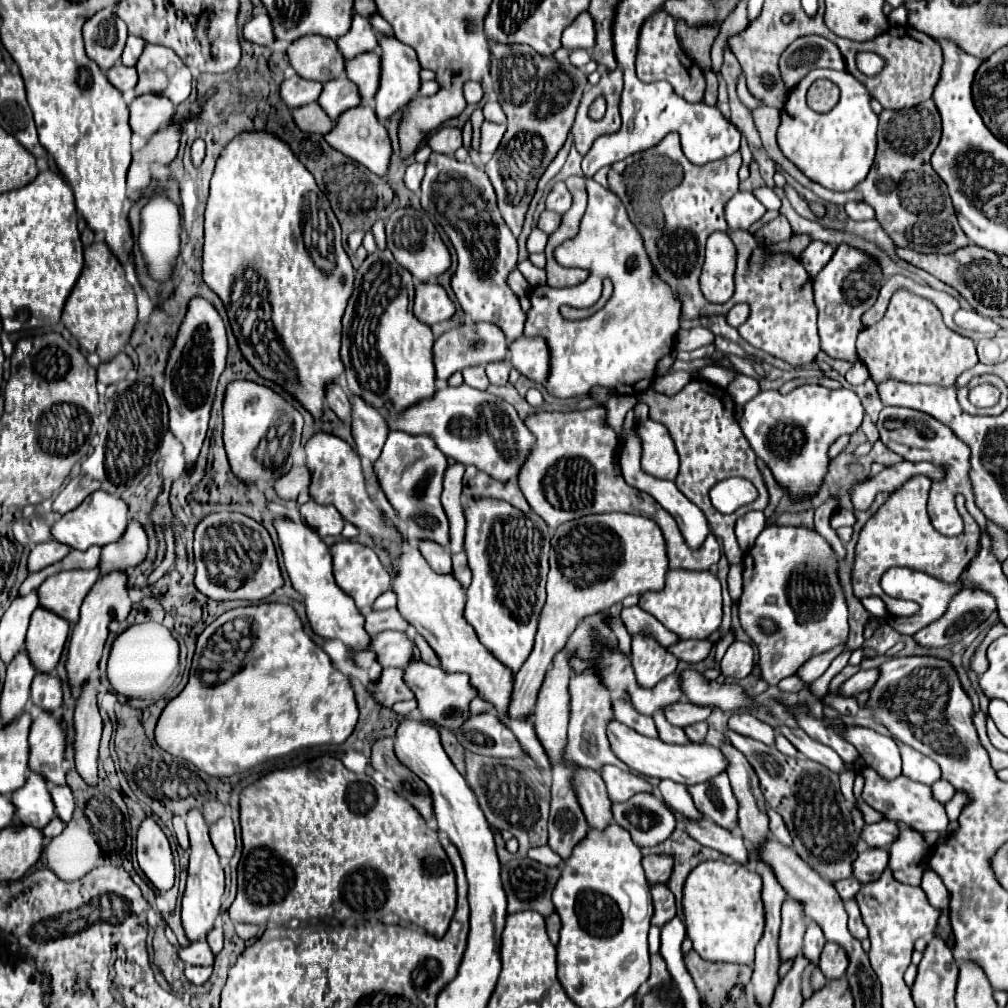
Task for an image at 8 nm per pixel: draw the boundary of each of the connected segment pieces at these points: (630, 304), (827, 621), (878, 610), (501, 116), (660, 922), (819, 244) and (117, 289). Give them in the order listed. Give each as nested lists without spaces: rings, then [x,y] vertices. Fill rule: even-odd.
[[[585,177],[587,187],[589,187],[589,205],[587,211],[581,219],[581,229],[575,239],[567,240],[563,245],[555,249],[554,256],[557,262],[564,267],[577,267],[591,271],[593,275],[607,275],[615,287],[611,299],[607,305],[593,313],[587,319],[581,321],[567,321],[559,313],[559,307],[555,305],[555,295],[545,295],[545,287],[535,287],[531,291],[531,309],[527,313],[527,323],[525,323],[525,335],[535,337],[541,335],[547,339],[549,351],[551,351],[551,373],[545,383],[547,391],[555,397],[567,399],[567,397],[577,397],[577,395],[587,395],[591,387],[603,385],[603,387],[613,387],[619,393],[625,395],[639,395],[645,389],[651,387],[653,377],[655,377],[655,367],[657,361],[673,351],[673,341],[675,333],[679,331],[679,317],[681,317],[681,301],[679,297],[659,281],[653,263],[649,261],[649,255],[643,247],[641,233],[637,233],[637,227],[629,221],[627,209],[621,203],[621,199],[605,189],[599,187],[599,183],[593,183],[593,177]]]
[[[771,525],[755,541],[753,549],[745,553],[743,559],[743,592],[739,601],[739,619],[747,635],[755,641],[759,649],[761,676],[770,686],[777,685],[783,678],[795,675],[809,658],[837,647],[847,641],[847,601],[843,587],[839,583],[837,555],[831,545],[813,529],[791,527],[791,525]],[[761,619],[771,619],[777,631],[767,635],[761,629]]]
[[[865,597],[865,599],[861,599],[861,603],[871,615],[887,617],[887,609],[885,609],[885,603],[881,601],[881,597]]]
[[[485,103],[483,113],[485,113],[485,119],[489,119],[493,123],[506,123],[507,118],[499,103]]]
[[[665,885],[651,887],[651,895],[653,895],[653,909],[655,909],[651,918],[651,925],[663,927],[665,923],[669,923],[677,915],[675,897],[669,891],[669,887],[665,887]]]
[[[813,241],[801,253],[801,261],[805,263],[805,269],[809,271],[809,275],[815,277],[829,263],[829,259],[833,257],[833,253],[835,253],[835,247],[833,245],[823,243],[823,241]]]
[[[93,243],[85,247],[85,267],[65,303],[61,321],[75,335],[79,345],[89,353],[97,353],[101,361],[113,359],[131,337],[137,321],[135,291],[125,279],[121,261],[107,243]]]

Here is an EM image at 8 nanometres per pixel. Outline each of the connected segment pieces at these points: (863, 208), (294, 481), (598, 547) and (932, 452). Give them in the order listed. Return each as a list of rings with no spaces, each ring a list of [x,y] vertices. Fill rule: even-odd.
[[[849,201],[845,205],[845,211],[855,221],[865,221],[865,219],[873,219],[875,217],[873,207],[871,205],[865,205],[865,201]]]
[[[297,465],[293,467],[289,473],[281,475],[277,481],[271,483],[271,487],[275,489],[275,493],[281,499],[297,499],[297,495],[309,487],[309,471],[305,465]]]
[[[603,513],[561,525],[551,539],[549,565],[547,601],[539,615],[535,647],[515,675],[509,707],[511,717],[525,717],[531,713],[541,687],[541,677],[545,677],[545,669],[549,669],[553,653],[565,649],[569,633],[573,633],[587,615],[605,611],[613,603],[623,601],[627,595],[659,591],[665,583],[669,559],[663,533],[653,519],[631,513]]]
[[[885,407],[885,411],[879,413],[877,429],[879,429],[879,435],[883,437],[883,445],[893,453],[901,455],[905,461],[913,461],[913,463],[929,461],[933,465],[945,465],[946,476],[943,481],[932,484],[927,503],[931,523],[939,533],[952,537],[962,532],[963,525],[958,521],[957,509],[955,509],[954,499],[957,493],[965,495],[969,513],[979,523],[981,531],[987,533],[987,519],[981,513],[981,509],[975,505],[973,487],[969,481],[969,447],[961,439],[957,439],[951,429],[947,429],[927,413],[903,409],[903,407]]]

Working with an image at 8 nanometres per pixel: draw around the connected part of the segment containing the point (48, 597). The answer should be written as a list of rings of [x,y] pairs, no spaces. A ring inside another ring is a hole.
[[[97,569],[61,571],[41,583],[41,587],[37,589],[39,607],[63,617],[69,623],[77,623],[79,607],[97,579]]]

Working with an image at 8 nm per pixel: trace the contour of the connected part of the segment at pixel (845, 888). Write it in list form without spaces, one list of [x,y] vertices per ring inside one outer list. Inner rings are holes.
[[[855,878],[837,881],[833,883],[833,886],[842,900],[854,898],[855,894],[861,888],[861,884]]]

